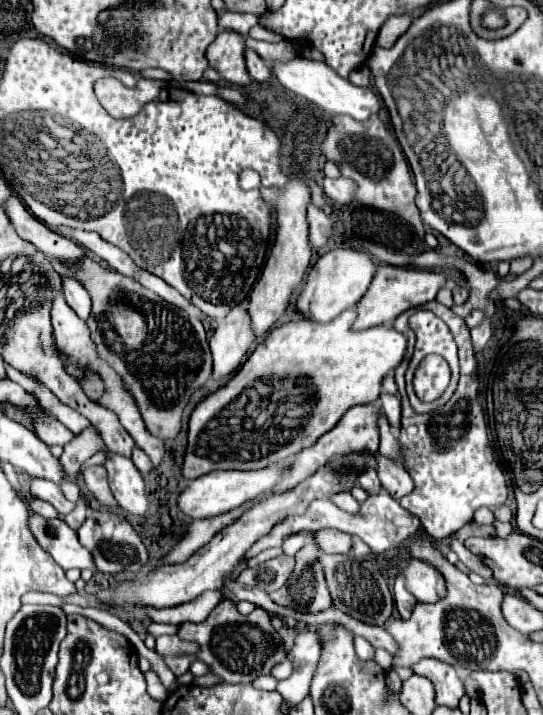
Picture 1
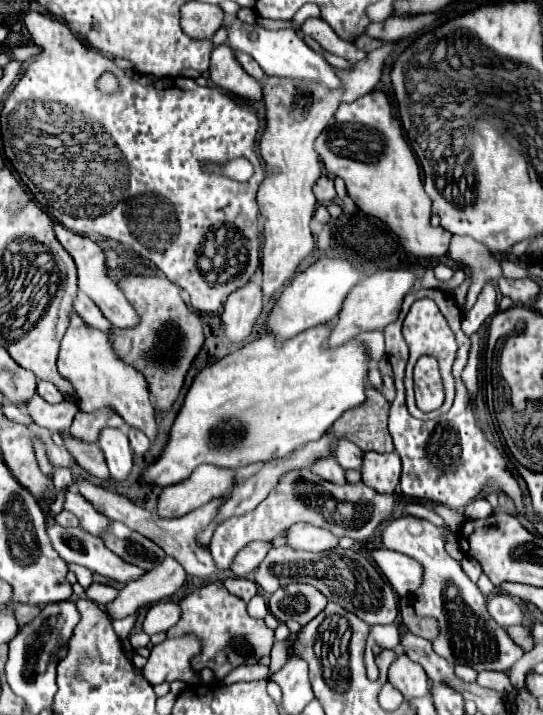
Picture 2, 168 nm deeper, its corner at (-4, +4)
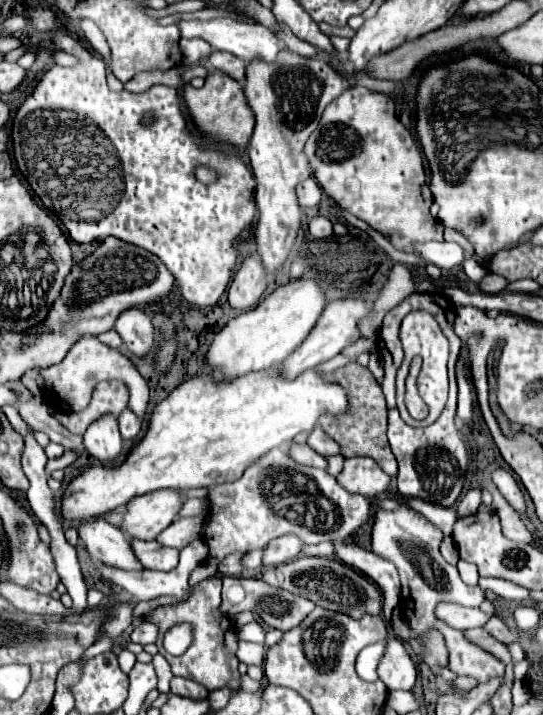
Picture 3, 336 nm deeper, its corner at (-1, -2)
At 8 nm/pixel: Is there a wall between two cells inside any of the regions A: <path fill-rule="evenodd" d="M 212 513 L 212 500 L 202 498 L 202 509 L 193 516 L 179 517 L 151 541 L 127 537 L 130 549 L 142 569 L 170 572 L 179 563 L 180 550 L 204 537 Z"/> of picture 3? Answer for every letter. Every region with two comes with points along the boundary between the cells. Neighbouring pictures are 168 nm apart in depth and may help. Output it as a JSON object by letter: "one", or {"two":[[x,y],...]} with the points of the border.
{"A":{"two":[[153,539],[166,546],[179,551]]}}

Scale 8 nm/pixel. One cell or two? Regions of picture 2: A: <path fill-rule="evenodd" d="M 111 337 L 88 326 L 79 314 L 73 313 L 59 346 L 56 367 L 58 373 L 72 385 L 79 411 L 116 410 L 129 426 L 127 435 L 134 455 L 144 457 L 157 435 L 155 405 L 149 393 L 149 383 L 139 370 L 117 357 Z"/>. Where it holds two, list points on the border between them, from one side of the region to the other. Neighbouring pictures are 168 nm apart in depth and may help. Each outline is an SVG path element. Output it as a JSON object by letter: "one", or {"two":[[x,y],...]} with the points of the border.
{"A":{"two":[[129,427],[135,426],[150,441]]}}

